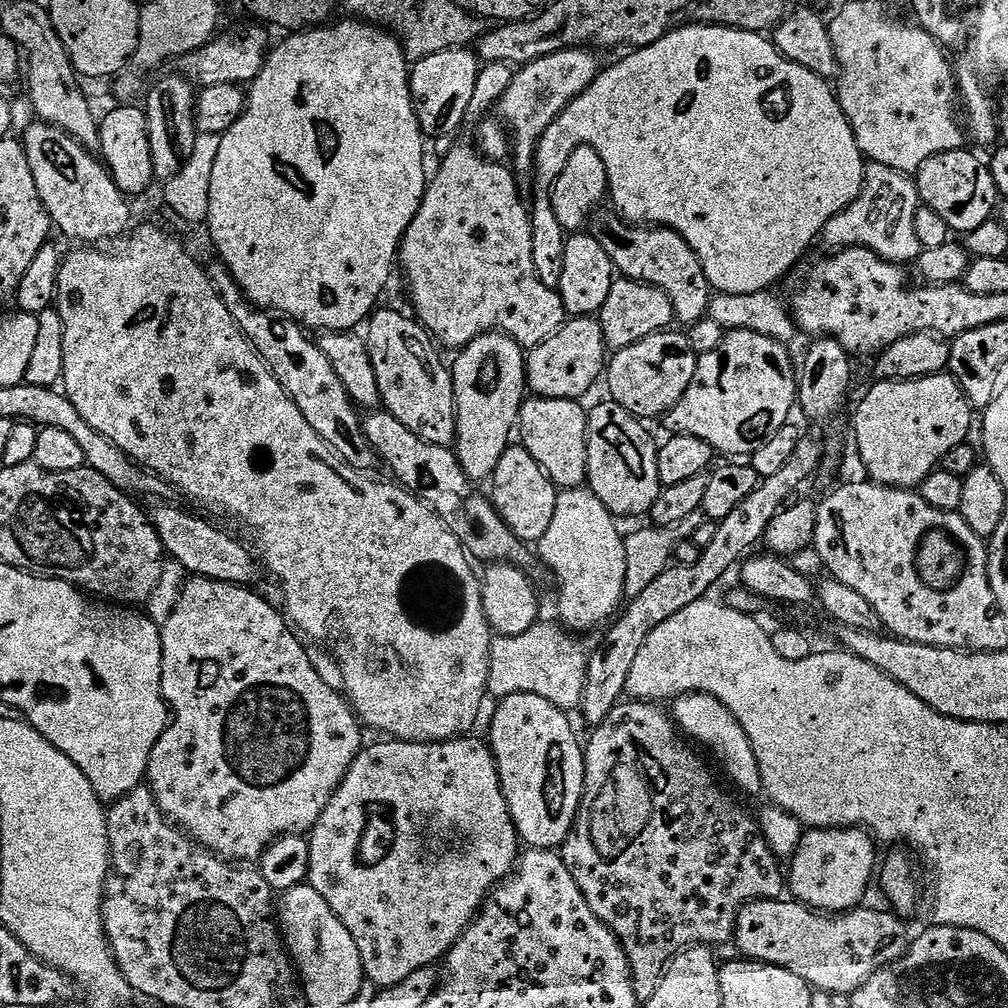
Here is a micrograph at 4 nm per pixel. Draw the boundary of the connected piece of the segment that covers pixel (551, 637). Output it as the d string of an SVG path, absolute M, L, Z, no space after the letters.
M538 622L521 636L497 635L493 639L487 695L503 698L514 694L538 694L538 698L546 698L555 708L579 709L586 682L589 645L584 645L580 641L583 639L555 623L544 623Z

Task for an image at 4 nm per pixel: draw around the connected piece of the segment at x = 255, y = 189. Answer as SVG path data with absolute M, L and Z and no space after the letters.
M359 18L347 19L340 21L337 19L335 22L329 22L323 26L285 35L285 40L277 48L275 45L269 51L268 58L264 62L264 68L256 75L256 79L251 81L250 87L247 89L244 113L240 115L238 122L234 122L234 126L230 126L228 132L219 137L217 144L220 145L216 148L216 157L212 160L212 173L209 174L208 185L206 185L206 191L210 198L210 210L208 211L208 219L206 221L208 236L212 239L212 244L216 247L217 254L220 255L217 256L219 263L228 269L228 273L236 280L236 285L244 292L244 297L258 308L271 310L273 313L279 314L287 319L295 320L305 330L321 328L319 331L324 334L330 332L351 332L359 329L359 324L361 323L361 327L371 317L377 305L381 303L380 295L383 294L384 287L387 286L388 279L392 276L392 267L395 269L398 264L400 241L403 240L406 230L410 226L410 222L414 222L414 218L418 214L420 204L424 200L424 189L426 187L426 172L424 176L424 143L426 143L426 137L424 131L420 128L416 111L412 105L412 91L408 85L410 79L410 61L405 53L404 45L391 32L375 24L367 23Z

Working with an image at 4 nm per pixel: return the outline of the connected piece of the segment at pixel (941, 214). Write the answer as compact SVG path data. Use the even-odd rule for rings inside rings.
M959 148L938 154L927 160L914 174L921 205L934 210L934 214L938 214L938 218L942 218L953 233L967 234L978 230L978 226L993 219L998 208L998 193L991 167L968 151Z

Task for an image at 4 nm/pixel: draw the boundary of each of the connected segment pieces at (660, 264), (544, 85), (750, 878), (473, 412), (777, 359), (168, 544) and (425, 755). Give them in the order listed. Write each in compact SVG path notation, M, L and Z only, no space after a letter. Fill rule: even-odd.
M600 210L591 217L590 235L606 250L613 269L625 280L637 280L651 288L662 290L672 303L672 314L684 326L705 319L714 290L708 285L706 274L694 250L672 228L637 226L628 223L615 211Z
M587 47L571 48L525 64L513 75L506 94L499 102L498 113L499 119L510 129L510 160L517 173L533 171L536 147L548 127L575 96L588 89L590 82L594 82L602 70L602 64L596 61L595 55L597 53Z
M621 702L612 713L591 729L592 737L584 748L584 793L580 799L580 808L576 812L576 822L570 834L564 839L562 855L564 865L570 870L578 890L586 898L590 910L620 939L620 945L628 959L632 971L632 985L636 997L646 1002L658 990L660 977L664 975L673 956L679 956L685 948L693 946L717 946L733 939L736 930L736 916L746 904L752 904L761 898L776 898L785 891L786 876L779 868L777 857L768 847L761 825L740 804L728 800L728 796L716 785L712 772L687 748L685 737L678 731L671 715L663 707L652 702Z
M488 332L474 338L459 349L456 365L451 365L452 385L456 391L456 442L454 451L469 481L487 481L498 466L498 458L510 447L511 438L518 428L520 407L526 399L526 352L521 345L510 342L502 332Z
M728 332L722 340L721 344L709 353L701 355L696 362L694 370L694 378L690 378L690 386L686 386L686 394L682 394L682 398L666 413L666 421L668 420L668 432L679 434L681 436L693 436L694 438L702 438L702 442L706 442L712 447L713 453L720 454L725 452L728 458L750 458L754 454L754 450L766 446L766 442L770 442L770 438L774 438L774 434L778 434L778 430L782 430L784 424L789 423L788 416L798 404L798 376L794 371L794 360L792 364L792 356L787 352L789 350L783 343L776 340L766 338L762 334L754 334L753 332Z
M164 502L160 508L151 509L150 519L156 528L158 538L162 542L165 553L172 556L185 568L196 576L205 576L207 580L217 580L227 584L239 584L241 586L255 585L256 564L252 556L232 536L227 536L220 528L207 524L200 516L191 516L180 508L172 508L171 503Z
M457 738L455 740L442 740L434 744L414 744L406 740L385 739L385 744L372 744L365 747L358 755L344 780L336 788L330 798L326 810L318 818L316 825L310 830L308 849L310 850L310 866L308 867L308 880L322 898L334 910L334 914L350 930L354 938L354 946L358 946L358 954L362 958L364 975L367 983L375 984L377 989L389 988L402 978L410 978L414 970L433 967L437 962L443 961L448 952L458 942L458 938L467 930L480 913L481 906L489 892L510 875L515 868L518 857L522 852L522 841L516 835L516 827L512 816L508 812L508 803L504 797L504 790L500 786L500 771L496 768L496 756L491 747L480 740L472 738ZM428 828L436 836L452 836L456 828L468 839L468 845L461 852L432 852L424 856L424 835Z

